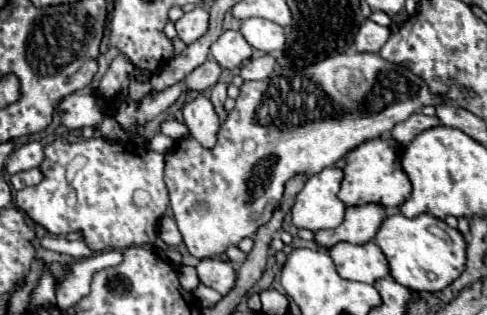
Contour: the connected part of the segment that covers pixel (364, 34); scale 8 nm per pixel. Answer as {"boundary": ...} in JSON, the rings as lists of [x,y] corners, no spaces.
{"boundary":[[[364,20],[364,24],[360,26],[360,30],[356,34],[354,44],[356,44],[358,52],[378,52],[386,44],[388,36],[390,36],[388,28],[378,26],[372,20]]]}

